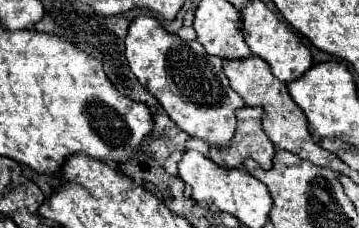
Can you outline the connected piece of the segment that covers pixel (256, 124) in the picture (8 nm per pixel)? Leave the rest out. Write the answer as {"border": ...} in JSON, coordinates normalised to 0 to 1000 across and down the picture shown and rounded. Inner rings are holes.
{"border":[[[669,469],[657,487],[663,557],[635,654],[585,654],[585,697],[618,732],[669,732],[680,697],[708,697],[730,741],[758,741],[769,654],[730,566],[735,478]]]}

